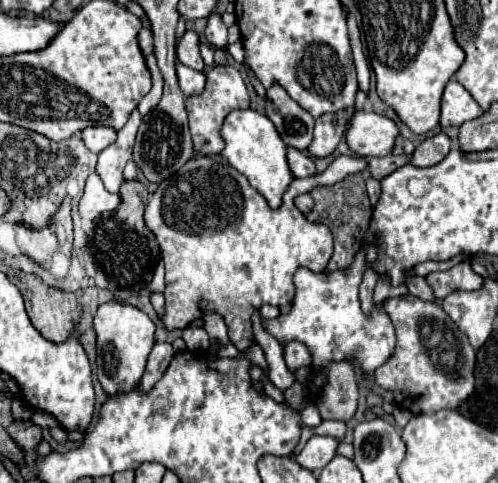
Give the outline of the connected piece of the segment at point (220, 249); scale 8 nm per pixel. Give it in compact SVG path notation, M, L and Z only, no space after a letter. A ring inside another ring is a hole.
M197 156L197 158L193 158L193 160L189 160L175 176L171 176L171 178L167 178L167 180L163 180L161 184L159 184L159 188L155 190L155 194L151 194L151 198L149 198L149 204L147 204L147 210L145 210L145 224L147 224L147 228L155 234L155 238L157 238L157 242L159 242L159 246L161 246L161 250L163 250L163 260L165 260L165 312L161 314L161 322L163 322L163 326L165 326L165 330L183 330L183 328L187 328L189 326L189 322L191 320L195 320L195 318L199 318L201 316L201 310L197 310L197 306L201 306L201 302L209 302L209 306L213 306L215 310L219 310L223 316L225 316L225 320L227 320L227 326L229 326L229 338L231 338L231 342L239 348L239 350L247 350L247 346L251 344L251 312L255 310L255 308L259 308L261 304L271 304L271 306L285 306L285 304L289 304L291 300L293 300L293 274L295 274L295 270L299 268L299 266L305 266L305 268L309 268L309 270L313 270L313 272L323 272L325 268L327 268L327 262L329 262L329 258L331 258L331 254L333 254L333 236L331 236L331 232L329 232L329 228L325 226L325 224L315 224L315 222L309 222L295 206L293 206L293 198L297 196L297 192L311 192L311 188L315 188L315 186L321 186L321 184L325 184L325 186L329 186L329 184L335 184L335 182L341 182L345 176L349 176L349 174L355 174L355 172L367 172L369 170L369 164L367 164L367 160L365 158L351 158L351 156L339 156L339 158L335 158L333 160L333 164L323 172L323 174L317 174L317 176L309 176L309 178L299 178L299 180L293 180L291 182L291 188L287 188L287 192L283 194L283 202L281 202L281 206L277 208L277 210L273 210L273 208L269 208L269 204L267 204L267 200L247 182L247 178L241 174L241 172L237 172L233 166L229 166L225 160L221 160L221 158L217 158L217 156ZM219 306L227 306L227 308L233 308L233 310L237 310L237 316L235 316L235 312L225 312L225 308L219 308Z

